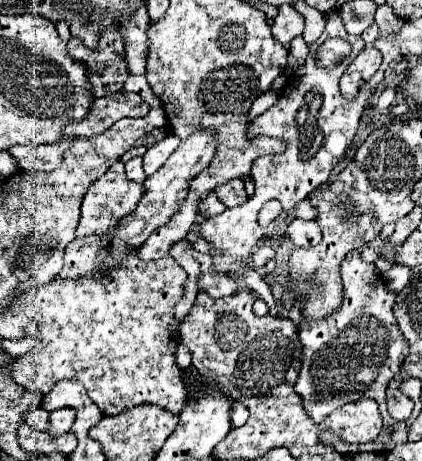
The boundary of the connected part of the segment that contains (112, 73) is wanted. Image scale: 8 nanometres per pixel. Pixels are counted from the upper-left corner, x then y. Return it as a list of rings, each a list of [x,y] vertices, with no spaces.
[[[111,26],[111,30],[105,30],[101,34],[97,50],[89,50],[87,46],[79,44],[79,38],[71,38],[67,42],[67,50],[73,60],[79,60],[87,66],[91,94],[95,98],[115,94],[123,88],[129,70],[123,58],[125,50],[117,26]]]

